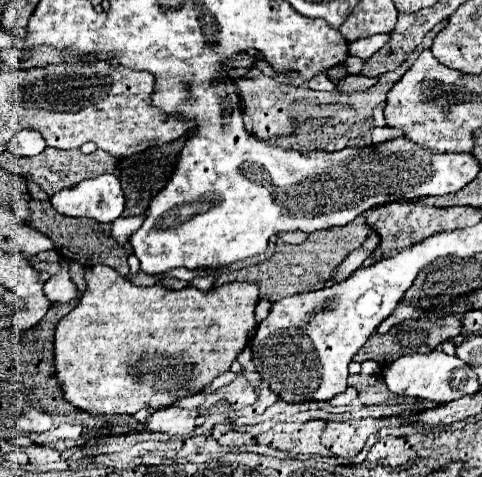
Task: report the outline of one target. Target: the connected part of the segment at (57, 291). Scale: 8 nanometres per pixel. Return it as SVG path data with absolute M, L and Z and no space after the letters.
M62 260L60 264L62 264L62 272L44 282L44 294L46 294L46 298L50 302L68 302L68 300L72 300L72 298L78 296L76 284L70 280L66 262Z

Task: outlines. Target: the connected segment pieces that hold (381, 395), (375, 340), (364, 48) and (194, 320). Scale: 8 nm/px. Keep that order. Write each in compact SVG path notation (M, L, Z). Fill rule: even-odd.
M356 374L348 378L348 386L354 386L358 390L360 402L362 404L402 404L404 398L402 396L392 396L392 392L388 392L384 378L374 374L374 376L364 376L364 374Z
M444 316L444 318L422 318L422 320L404 320L404 324L392 326L390 332L386 334L378 334L374 332L368 340L368 344L364 344L364 348L354 356L356 362L366 362L366 360L374 360L382 366L392 364L396 358L404 356L404 354L426 354L432 352L440 342L458 336L460 334L460 320L454 316Z
M378 34L378 36L370 36L370 38L364 38L364 40L356 40L350 44L350 54L352 56L358 56L362 60L368 60L374 52L378 52L384 44L388 42L388 36L386 34Z
M110 266L88 268L84 280L88 288L78 306L58 322L54 362L64 400L88 414L132 416L142 408L166 408L184 396L202 392L214 378L230 370L256 326L254 308L260 300L256 284L234 282L208 292L196 288L168 290L160 284L140 288Z

